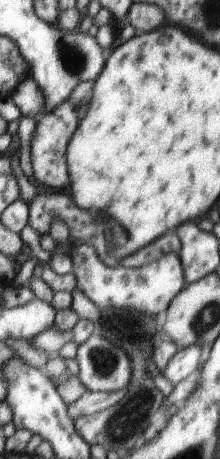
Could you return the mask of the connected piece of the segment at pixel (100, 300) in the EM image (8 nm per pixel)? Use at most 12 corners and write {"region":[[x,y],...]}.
{"region":[[86,244],[66,254],[95,307],[161,317],[186,284],[168,252],[106,267]]}

